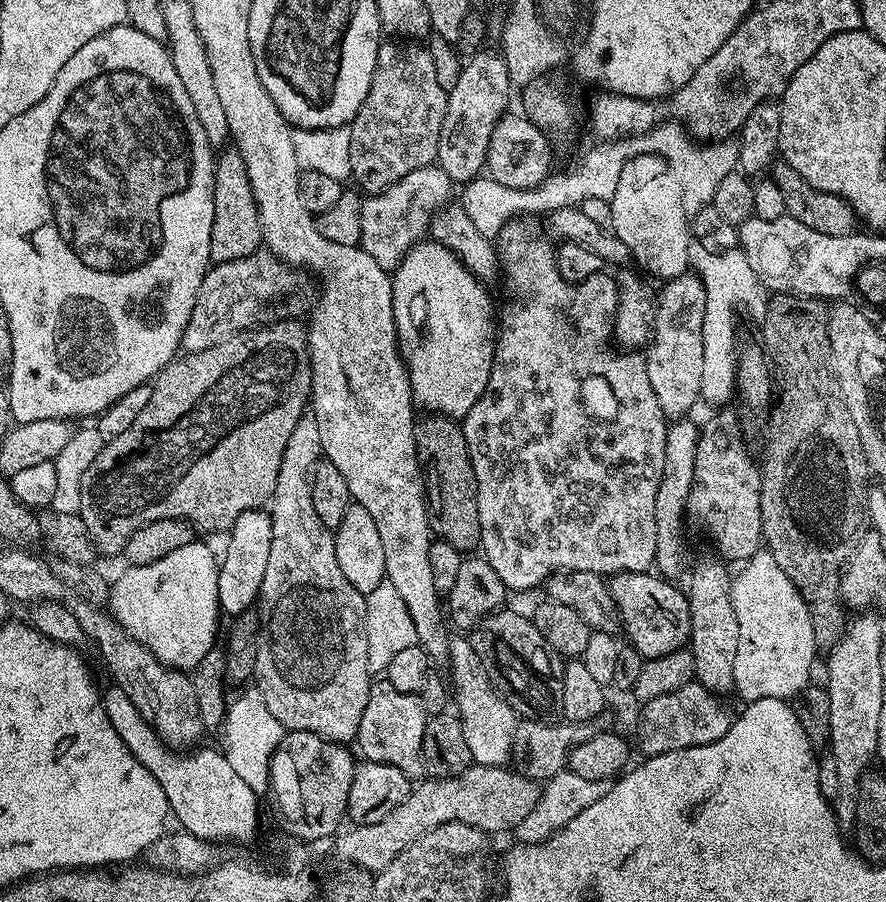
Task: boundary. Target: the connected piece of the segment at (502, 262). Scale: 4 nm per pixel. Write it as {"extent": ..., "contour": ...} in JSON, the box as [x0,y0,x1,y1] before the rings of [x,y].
{"extent":[462,218,700,592],"contour":[[[513,218],[508,221],[503,229],[499,231],[498,239],[495,241],[494,247],[498,253],[498,264],[502,269],[502,276],[508,279],[508,284],[512,287],[516,294],[516,301],[509,306],[504,312],[504,317],[498,320],[498,335],[496,337],[496,352],[492,355],[492,369],[490,370],[490,378],[486,390],[482,394],[482,398],[478,398],[478,402],[474,402],[471,410],[464,415],[462,427],[466,434],[466,446],[468,453],[472,459],[474,466],[474,478],[476,479],[476,497],[478,498],[478,518],[480,519],[480,548],[482,549],[483,559],[490,562],[490,566],[494,566],[494,574],[498,574],[498,578],[502,578],[505,589],[516,592],[524,592],[527,588],[536,588],[545,583],[548,577],[556,572],[577,572],[578,570],[586,570],[587,572],[598,572],[601,574],[615,574],[618,572],[647,572],[653,566],[656,560],[655,571],[665,578],[676,578],[676,575],[684,568],[684,524],[686,525],[686,509],[688,499],[690,498],[690,486],[694,482],[694,458],[698,455],[698,438],[700,437],[700,428],[698,424],[692,421],[692,418],[681,418],[675,422],[669,421],[662,414],[662,408],[658,402],[658,397],[654,395],[654,386],[650,386],[650,374],[646,374],[646,359],[640,354],[624,354],[628,356],[619,356],[608,343],[612,345],[614,340],[614,321],[616,318],[616,304],[620,300],[618,284],[615,279],[612,280],[607,276],[607,271],[602,270],[598,274],[594,274],[590,278],[573,282],[566,280],[560,273],[558,263],[558,252],[554,247],[553,241],[539,240],[536,237],[536,228],[532,224],[523,224],[524,220]]]}

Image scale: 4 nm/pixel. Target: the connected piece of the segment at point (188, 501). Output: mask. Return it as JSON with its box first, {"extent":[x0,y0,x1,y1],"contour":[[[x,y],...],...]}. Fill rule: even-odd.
{"extent":[78,319,312,557],"contour":[[[299,319],[250,328],[206,350],[170,361],[151,386],[150,402],[142,414],[130,430],[105,443],[82,478],[78,515],[86,522],[101,557],[119,557],[134,530],[162,518],[187,520],[193,529],[224,534],[242,513],[263,509],[271,501],[282,454],[294,426],[306,415],[312,395],[308,329]]]}

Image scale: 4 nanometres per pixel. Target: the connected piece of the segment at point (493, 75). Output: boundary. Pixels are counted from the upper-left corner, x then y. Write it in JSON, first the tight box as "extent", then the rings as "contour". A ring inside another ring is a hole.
{"extent":[436,50,514,182],"contour":[[[481,50],[471,57],[472,60],[463,65],[460,70],[458,82],[450,89],[448,105],[446,106],[446,118],[442,122],[440,131],[440,145],[436,155],[438,167],[445,172],[454,182],[469,182],[485,171],[488,163],[488,147],[490,146],[490,134],[494,134],[494,126],[509,111],[508,95],[514,91],[512,79],[508,76],[508,67],[503,55],[496,56],[489,50]]]}

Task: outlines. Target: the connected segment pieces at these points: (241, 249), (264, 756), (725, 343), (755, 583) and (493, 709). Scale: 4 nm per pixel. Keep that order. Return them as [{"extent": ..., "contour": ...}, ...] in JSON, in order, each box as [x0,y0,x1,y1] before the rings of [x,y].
[{"extent":[210,146,262,264],"contour":[[[235,146],[225,147],[215,157],[214,167],[214,226],[210,230],[210,254],[215,263],[222,264],[261,251],[262,226],[258,222],[254,190],[246,174],[246,162],[239,149]]]},{"extent":[222,688,285,794],"contour":[[[258,688],[246,691],[238,700],[233,699],[229,703],[222,729],[224,753],[230,766],[234,767],[242,780],[258,794],[269,789],[269,766],[285,731],[277,718],[270,714],[266,700]]]},{"extent":[697,248,760,408],"contour":[[[739,248],[732,254],[734,261],[728,258],[718,259],[709,257],[709,262],[702,263],[697,273],[706,290],[706,312],[702,324],[702,377],[700,397],[710,408],[722,408],[731,396],[735,395],[736,362],[738,347],[736,348],[736,310],[742,302],[752,300],[760,290],[759,280],[753,272],[750,262]]]},{"extent":[732,550,818,702],"contour":[[[766,550],[755,552],[753,556],[743,565],[740,573],[732,576],[732,601],[734,602],[734,614],[738,614],[738,654],[734,654],[734,692],[741,696],[741,701],[751,702],[762,698],[778,698],[779,700],[791,701],[800,695],[805,688],[809,687],[812,676],[812,663],[816,660],[818,645],[814,638],[814,626],[812,625],[812,615],[808,612],[808,603],[802,598],[802,594],[790,582],[786,570],[774,562],[774,558]]]},{"extent":[446,639,518,768],"contour":[[[471,639],[448,641],[446,664],[452,667],[450,684],[454,689],[454,700],[460,703],[458,715],[460,725],[466,734],[466,746],[470,746],[470,754],[477,764],[485,764],[491,768],[499,768],[509,763],[508,755],[517,743],[516,730],[518,717],[516,711],[504,701],[504,697],[496,690],[495,684],[488,677],[482,658],[472,649]]]}]

